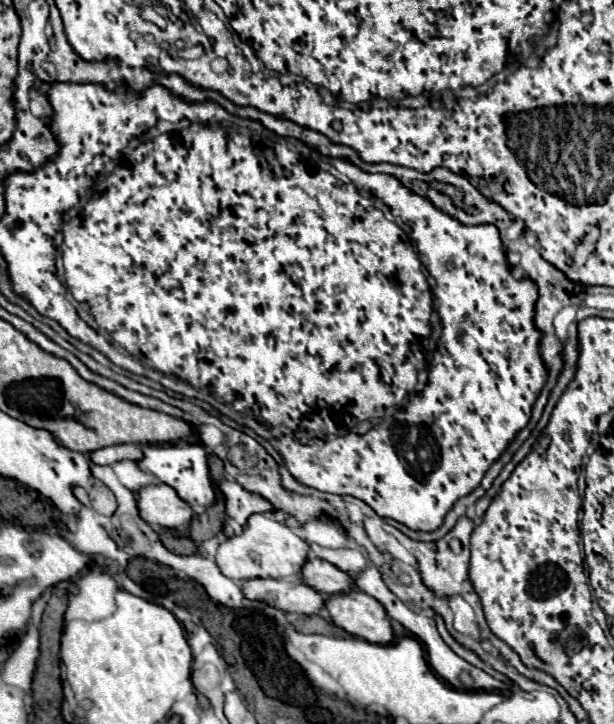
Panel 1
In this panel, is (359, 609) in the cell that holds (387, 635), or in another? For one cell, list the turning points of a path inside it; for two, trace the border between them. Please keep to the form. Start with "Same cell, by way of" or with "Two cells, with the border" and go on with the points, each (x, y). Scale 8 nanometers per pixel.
Same cell, by way of (371, 623)

